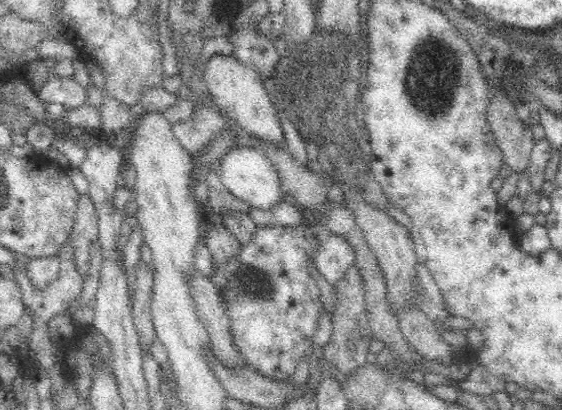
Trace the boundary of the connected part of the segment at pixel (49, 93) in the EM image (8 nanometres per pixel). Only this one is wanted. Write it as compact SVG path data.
M49 76L36 95L44 103L62 104L71 111L85 103L87 91L75 79Z

